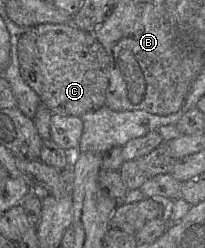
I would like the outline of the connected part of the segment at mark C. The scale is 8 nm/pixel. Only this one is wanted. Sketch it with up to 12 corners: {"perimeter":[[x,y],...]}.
{"perimeter":[[73,23],[18,40],[20,73],[53,114],[105,106],[109,57]]}

